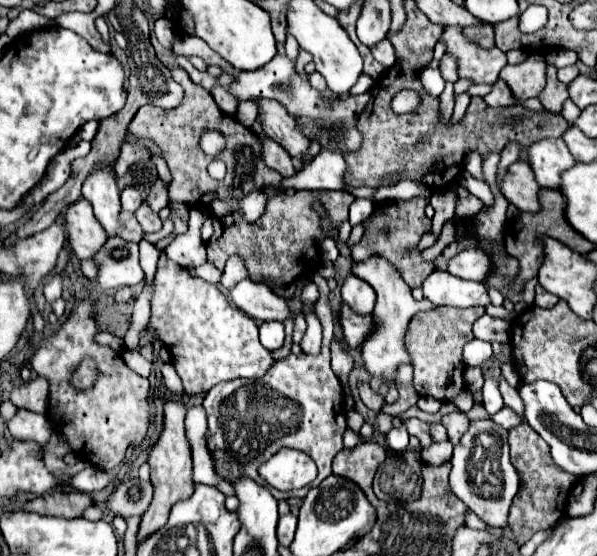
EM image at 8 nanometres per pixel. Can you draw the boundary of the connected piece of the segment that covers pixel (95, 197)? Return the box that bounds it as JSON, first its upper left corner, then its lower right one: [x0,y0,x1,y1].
[82,164,120,236]

